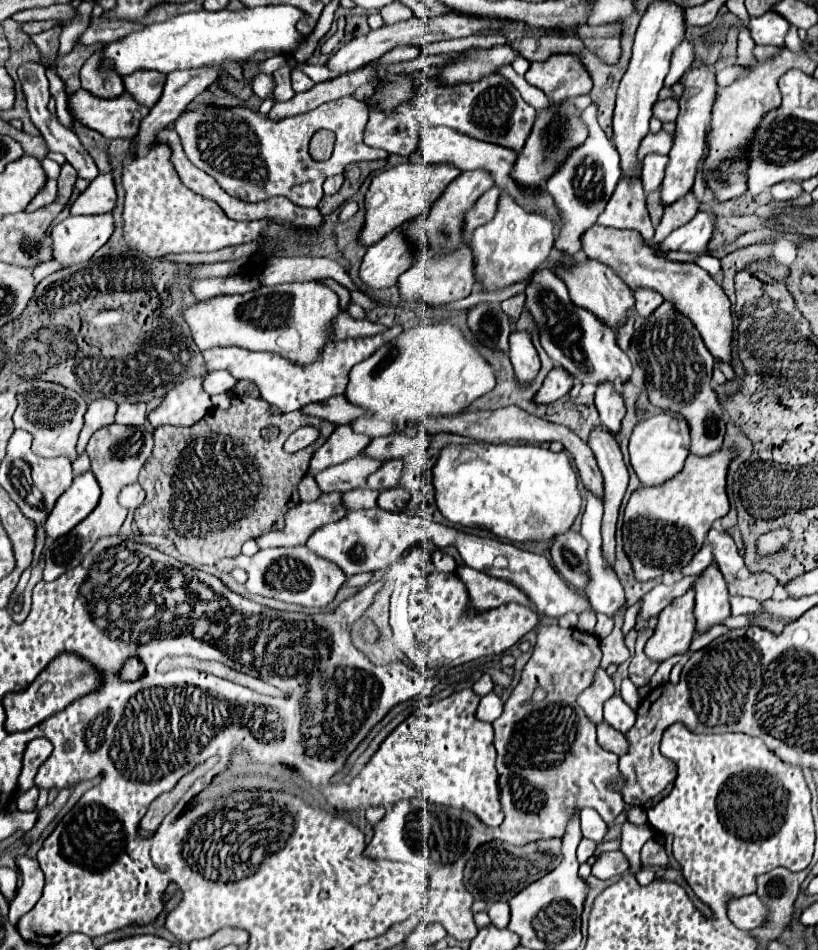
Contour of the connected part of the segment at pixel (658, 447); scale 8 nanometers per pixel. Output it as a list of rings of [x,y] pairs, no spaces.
[[[662,412],[658,416],[652,416],[652,418],[636,424],[636,428],[630,436],[628,452],[630,452],[630,464],[640,480],[640,486],[644,486],[644,488],[658,486],[658,484],[664,484],[670,478],[674,478],[682,470],[686,456],[690,454],[688,448],[690,448],[688,424],[686,424],[686,420],[676,418],[670,412]]]

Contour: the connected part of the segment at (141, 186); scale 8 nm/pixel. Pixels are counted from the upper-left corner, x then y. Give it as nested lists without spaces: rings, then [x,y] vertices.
[[[158,142],[148,150],[146,156],[136,156],[134,160],[128,160],[124,164],[122,186],[126,192],[126,202],[122,210],[122,220],[124,220],[124,240],[130,248],[136,248],[138,252],[148,256],[164,256],[168,252],[212,252],[224,248],[226,244],[252,242],[262,236],[266,226],[272,224],[270,218],[248,220],[248,222],[230,220],[214,200],[208,200],[182,184],[170,158],[172,158],[170,146],[166,142]]]

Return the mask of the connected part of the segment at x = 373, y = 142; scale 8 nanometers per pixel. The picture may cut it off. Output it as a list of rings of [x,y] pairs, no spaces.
[[[416,72],[414,76],[420,84],[420,90],[414,100],[400,104],[390,114],[370,112],[364,140],[372,148],[382,148],[388,154],[410,156],[420,144],[422,130],[436,128],[436,126],[448,126],[470,138],[500,144],[516,152],[524,148],[524,142],[536,120],[536,110],[522,100],[520,92],[504,76],[490,74],[478,82],[458,84],[454,88],[436,86],[432,82],[432,74],[428,72]]]

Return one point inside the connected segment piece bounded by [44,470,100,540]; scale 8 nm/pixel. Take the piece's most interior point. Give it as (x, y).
(80, 499)

